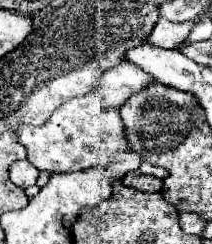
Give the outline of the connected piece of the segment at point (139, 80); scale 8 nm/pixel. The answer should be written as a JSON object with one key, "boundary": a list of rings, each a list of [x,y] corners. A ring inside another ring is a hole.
{"boundary":[[[123,60],[117,66],[105,70],[99,88],[87,92],[85,96],[63,102],[43,126],[21,124],[17,130],[17,142],[25,146],[27,160],[39,170],[77,172],[95,166],[107,166],[115,162],[115,154],[133,152],[125,136],[125,126],[121,122],[119,108],[125,104],[127,98],[139,94],[155,82],[157,80],[145,70],[141,70],[137,64]]]}

